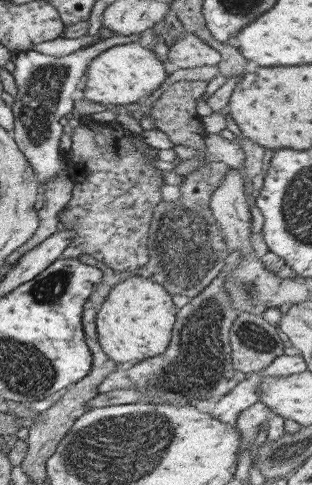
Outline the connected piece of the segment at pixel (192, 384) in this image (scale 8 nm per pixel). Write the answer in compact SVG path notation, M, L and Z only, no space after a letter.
M232 252L228 256L228 264L224 271L221 271L212 281L209 282L190 302L184 304L175 314L174 326L171 332L166 350L156 355L134 363L127 370L112 371L102 382L98 384L98 393L107 393L115 390L132 389L140 393L144 401L151 404L194 404L195 402L207 400L214 401L230 393L246 375L235 371L231 365L231 348L229 345L229 328L232 321L242 312L232 308L227 292L221 287L225 276L232 267L239 263L239 252Z

